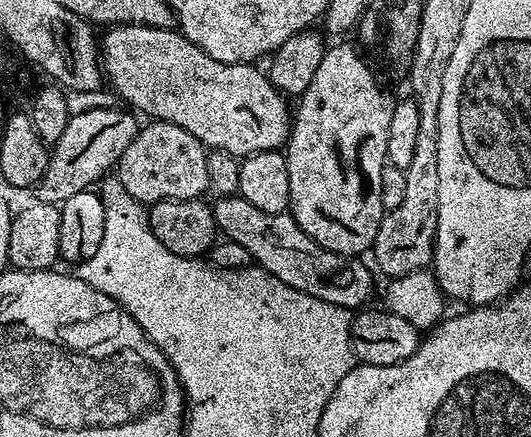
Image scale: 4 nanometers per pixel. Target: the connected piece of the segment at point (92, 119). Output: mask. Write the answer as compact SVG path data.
M101 108L71 116L64 133L51 147L48 170L35 185L35 199L39 203L60 206L73 195L99 183L117 165L140 127L131 111L122 111L120 108Z

